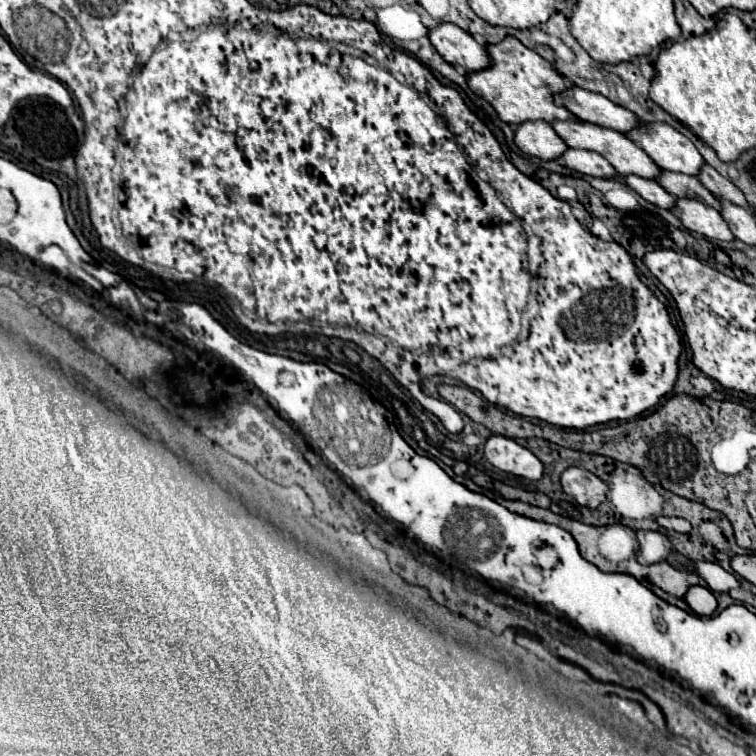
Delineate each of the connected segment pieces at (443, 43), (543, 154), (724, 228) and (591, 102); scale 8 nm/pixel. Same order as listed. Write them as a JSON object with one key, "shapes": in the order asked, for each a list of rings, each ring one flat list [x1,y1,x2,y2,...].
{"shapes":[[[454,23,438,25,428,37,436,51,454,67,460,67,468,73,490,67,490,53,486,53,486,45,478,43,470,33]],[[526,121,516,131,516,145,542,161,554,161,566,153,568,145,558,137,554,127,546,121]],[[676,199,676,215,680,217,686,229,696,231,708,239,716,239,716,241,736,239,734,233,730,233,726,221,722,221,722,215,716,209,696,199]],[[572,87,556,97,556,105,566,107,574,115,578,115,586,123,596,123,606,129,614,129,620,133,630,133,644,123,630,113,626,107,612,103,600,93,592,93,580,87]]]}

